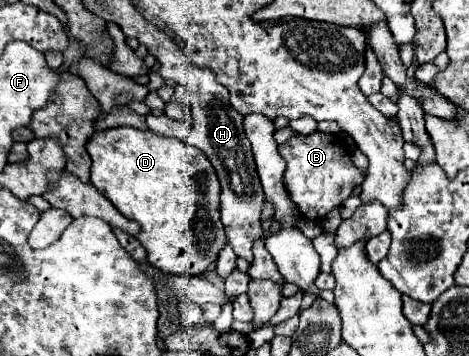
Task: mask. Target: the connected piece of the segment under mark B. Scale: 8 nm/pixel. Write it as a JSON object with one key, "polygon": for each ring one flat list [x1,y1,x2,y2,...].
{"polygon":[[311,132,311,134,295,134,285,144,279,146,281,156,287,160,285,170,285,186,293,196,293,202,299,206,305,218,313,222,321,222,335,206,341,206,345,198,351,196,355,186,363,182,361,170,357,170,351,162,351,156,343,150,339,140,333,134]]}

